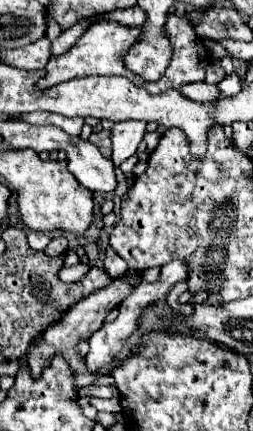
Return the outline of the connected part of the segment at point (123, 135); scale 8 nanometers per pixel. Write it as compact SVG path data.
M127 120L117 122L111 130L111 142L113 142L113 154L111 160L115 167L120 167L127 158L131 158L137 152L139 142L143 140L147 132L145 122L139 120Z

